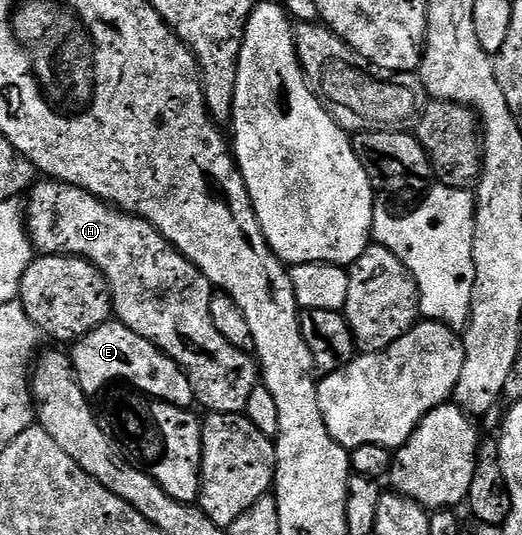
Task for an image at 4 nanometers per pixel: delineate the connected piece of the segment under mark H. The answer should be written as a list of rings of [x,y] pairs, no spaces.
[[[42,178],[29,189],[29,196],[30,201],[27,199],[24,204],[24,223],[31,245],[42,254],[81,256],[83,260],[90,261],[106,279],[113,315],[123,326],[153,342],[185,370],[199,405],[203,404],[210,412],[245,413],[248,394],[259,387],[260,368],[250,352],[236,350],[228,338],[216,330],[210,313],[212,285],[209,278],[146,221],[121,210],[112,210],[106,201],[85,192],[83,188]]]

